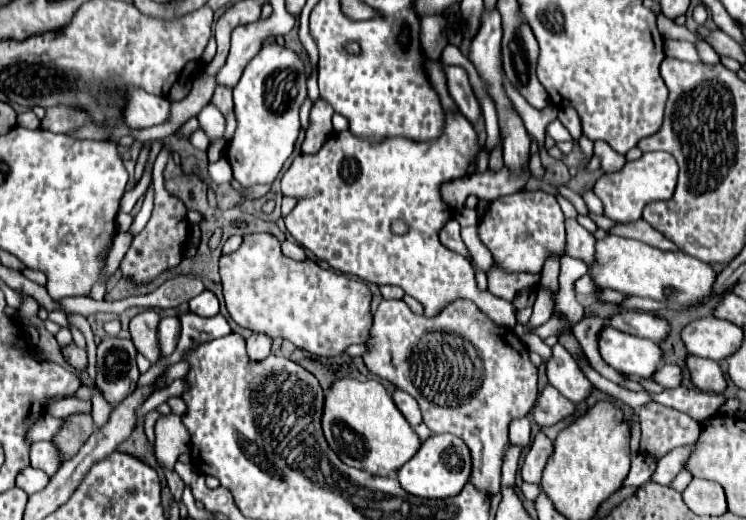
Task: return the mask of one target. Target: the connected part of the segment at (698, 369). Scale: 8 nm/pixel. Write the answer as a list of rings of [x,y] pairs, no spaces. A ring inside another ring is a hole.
[[[690,355],[686,359],[692,381],[698,389],[702,391],[710,391],[710,393],[722,393],[726,389],[726,377],[720,371],[720,365],[716,361],[710,359],[700,359]]]

